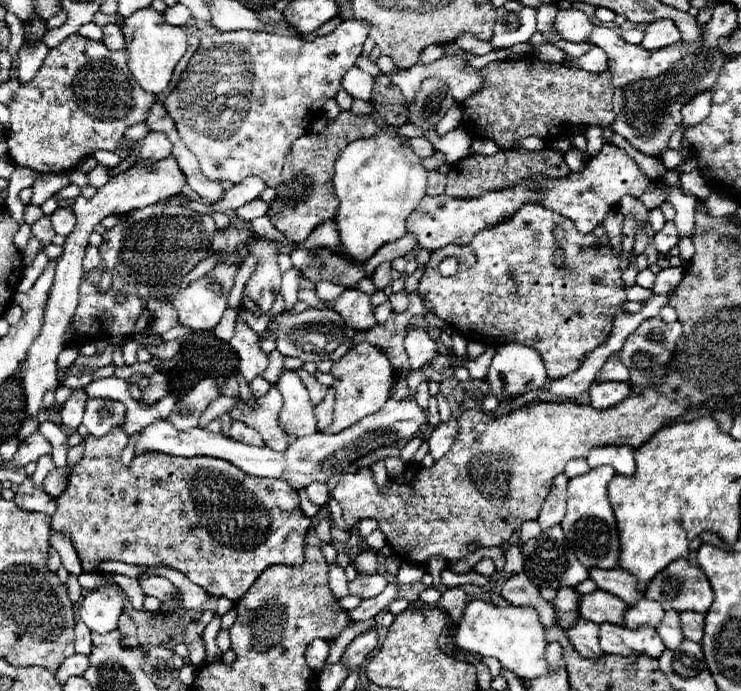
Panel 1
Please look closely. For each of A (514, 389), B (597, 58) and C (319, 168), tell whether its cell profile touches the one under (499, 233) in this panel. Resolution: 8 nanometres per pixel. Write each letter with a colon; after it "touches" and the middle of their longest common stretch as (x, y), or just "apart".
A: touches (532, 348)
B: apart
C: apart

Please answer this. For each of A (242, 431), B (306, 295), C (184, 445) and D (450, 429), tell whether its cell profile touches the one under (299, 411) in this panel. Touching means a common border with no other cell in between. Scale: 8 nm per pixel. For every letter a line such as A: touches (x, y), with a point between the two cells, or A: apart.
A: apart
B: apart
C: touches (304, 436)
D: apart

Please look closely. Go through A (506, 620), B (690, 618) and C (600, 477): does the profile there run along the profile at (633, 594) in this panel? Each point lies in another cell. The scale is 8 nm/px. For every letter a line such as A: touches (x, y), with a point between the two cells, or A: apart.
A: apart
B: apart
C: touches (603, 568)

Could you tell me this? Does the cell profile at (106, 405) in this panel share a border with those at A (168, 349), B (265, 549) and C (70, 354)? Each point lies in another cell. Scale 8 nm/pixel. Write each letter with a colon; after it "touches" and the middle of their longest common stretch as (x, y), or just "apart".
A: apart
B: touches (104, 434)
C: apart

